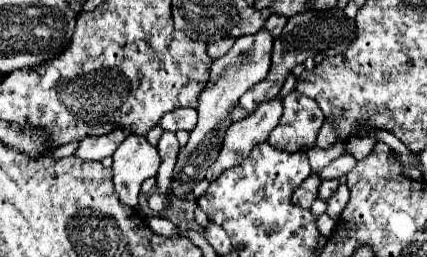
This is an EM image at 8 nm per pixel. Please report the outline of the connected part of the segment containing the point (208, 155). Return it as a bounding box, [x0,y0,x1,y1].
[171,30,273,196]

